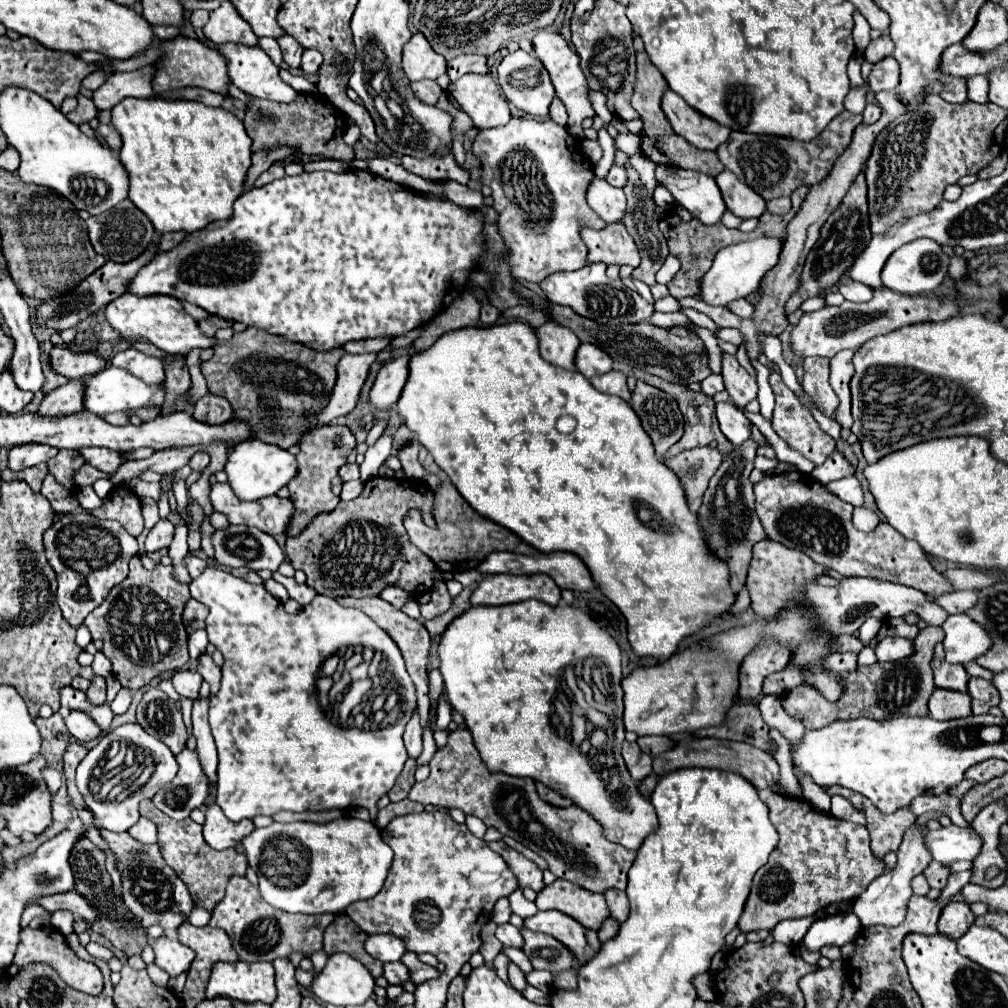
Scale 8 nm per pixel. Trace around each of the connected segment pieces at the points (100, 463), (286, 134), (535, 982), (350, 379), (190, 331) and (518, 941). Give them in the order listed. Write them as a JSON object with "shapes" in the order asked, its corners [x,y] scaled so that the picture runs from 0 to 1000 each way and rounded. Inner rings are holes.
{"shapes":[[[[102,443],[80,444],[76,448],[82,452],[84,458],[98,466],[112,471],[119,460],[119,449]]],[[[298,93],[294,101],[290,103],[276,103],[276,101],[250,97],[250,103],[246,105],[246,111],[242,117],[242,125],[246,135],[250,137],[250,151],[266,149],[274,143],[280,143],[280,145],[292,145],[306,155],[323,155],[343,163],[349,163],[351,159],[349,147],[339,139],[339,131],[343,127],[341,113],[335,107],[331,107],[323,97],[313,93]],[[254,105],[260,105],[262,109],[266,109],[266,113],[258,117],[258,113],[254,111]]],[[[536,962],[536,964],[526,964],[522,966],[522,974],[534,982],[540,982],[544,984],[546,978],[548,978],[548,966],[542,964],[542,962]]],[[[341,351],[335,359],[335,377],[325,403],[313,413],[317,421],[327,421],[347,411],[357,395],[357,387],[365,375],[365,367],[373,351]]],[[[125,290],[105,304],[105,317],[119,331],[123,331],[123,333],[135,331],[135,333],[147,335],[153,343],[157,343],[159,347],[163,347],[165,351],[171,351],[171,353],[187,353],[187,349],[192,345],[200,347],[200,345],[212,345],[214,343],[214,335],[206,335],[198,327],[196,319],[188,312],[183,310],[181,300],[171,296],[171,294],[139,296],[139,294]]],[[[498,917],[492,921],[492,931],[500,937],[500,938],[512,938],[518,940],[518,927],[514,921],[510,921],[508,917]]]]}

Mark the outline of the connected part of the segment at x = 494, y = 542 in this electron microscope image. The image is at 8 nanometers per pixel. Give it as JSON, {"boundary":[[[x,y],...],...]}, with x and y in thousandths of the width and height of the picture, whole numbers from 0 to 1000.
{"boundary":[[[438,474],[431,486],[429,510],[433,516],[433,524],[426,524],[421,521],[413,506],[409,506],[407,510],[403,511],[400,520],[405,532],[407,532],[407,538],[413,540],[421,550],[425,550],[427,556],[433,560],[433,563],[438,567],[468,565],[486,548],[494,548],[494,546],[512,548],[512,550],[520,550],[520,552],[526,552],[532,548],[528,542],[520,540],[506,526],[502,526],[502,524],[490,520],[488,516],[482,516],[476,510],[472,510],[470,504],[456,492],[456,488],[450,484],[450,480],[444,474]]]}

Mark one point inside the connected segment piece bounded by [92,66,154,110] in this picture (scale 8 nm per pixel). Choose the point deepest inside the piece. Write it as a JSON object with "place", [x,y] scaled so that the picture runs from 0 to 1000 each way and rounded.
{"place":[137,83]}

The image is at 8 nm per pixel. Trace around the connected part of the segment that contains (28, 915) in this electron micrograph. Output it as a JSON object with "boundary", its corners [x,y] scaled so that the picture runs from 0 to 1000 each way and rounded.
{"boundary":[[[28,899],[24,905],[22,905],[22,921],[24,919],[28,919],[30,917],[30,913],[32,911],[38,911],[38,909],[48,909],[48,905],[44,903],[44,901],[40,901],[40,899]]]}

